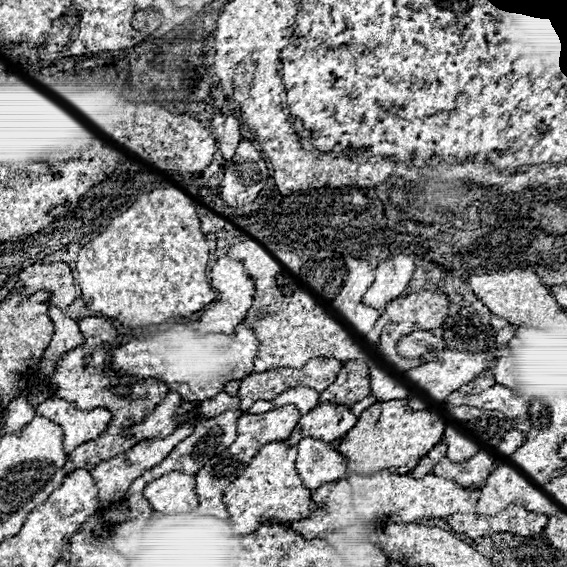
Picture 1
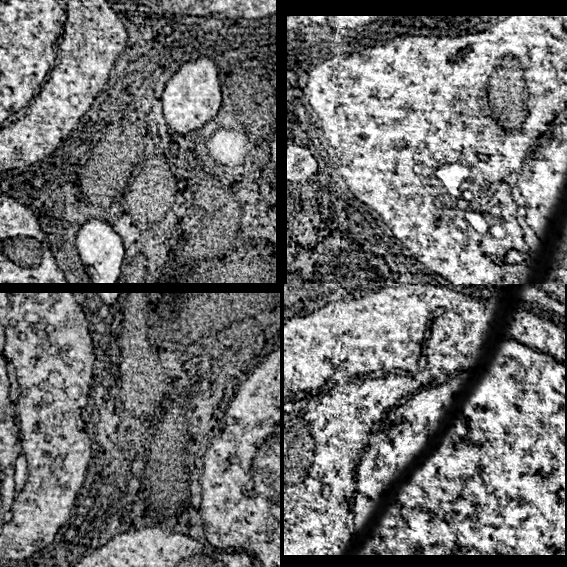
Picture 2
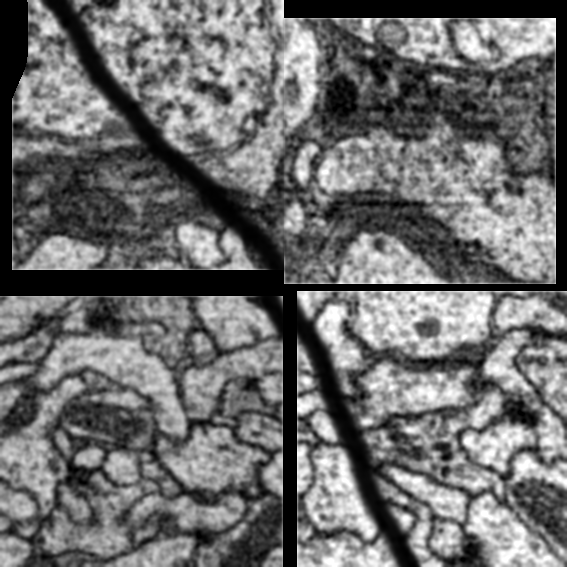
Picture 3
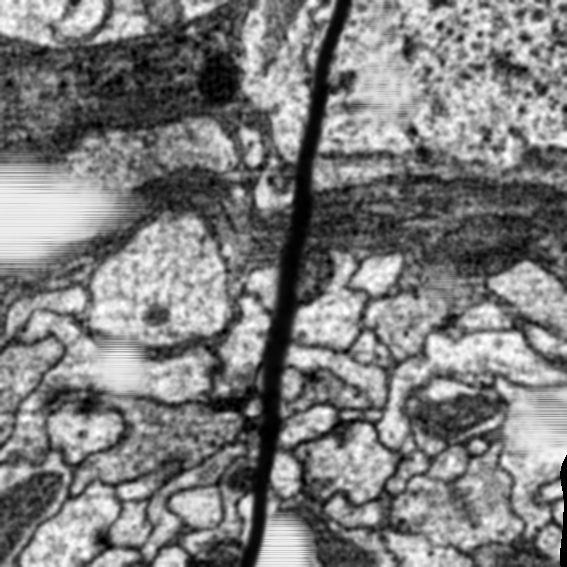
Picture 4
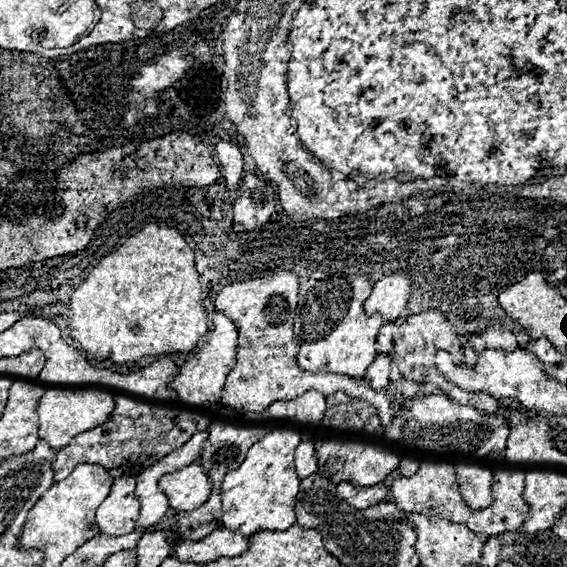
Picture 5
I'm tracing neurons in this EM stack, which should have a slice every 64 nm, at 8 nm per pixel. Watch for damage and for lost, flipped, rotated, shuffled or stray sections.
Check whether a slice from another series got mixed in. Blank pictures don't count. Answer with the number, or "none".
2

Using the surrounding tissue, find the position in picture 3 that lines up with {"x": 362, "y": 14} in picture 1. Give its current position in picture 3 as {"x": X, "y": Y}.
{"x": 195, "y": 6}

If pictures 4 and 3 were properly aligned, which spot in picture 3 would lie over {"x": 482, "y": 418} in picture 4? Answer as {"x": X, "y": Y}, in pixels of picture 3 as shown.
{"x": 86, "y": 426}

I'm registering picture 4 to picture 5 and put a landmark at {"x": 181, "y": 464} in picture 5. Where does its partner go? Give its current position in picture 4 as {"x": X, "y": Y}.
{"x": 199, "y": 485}

